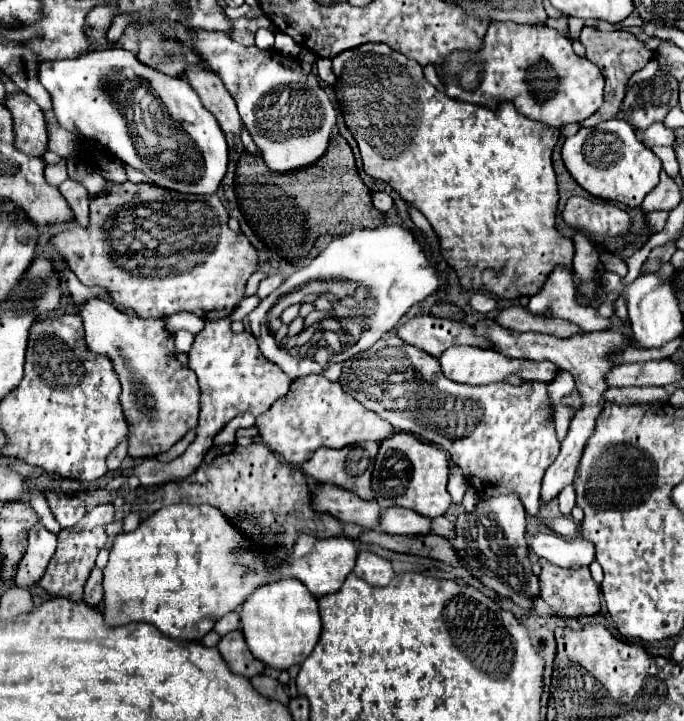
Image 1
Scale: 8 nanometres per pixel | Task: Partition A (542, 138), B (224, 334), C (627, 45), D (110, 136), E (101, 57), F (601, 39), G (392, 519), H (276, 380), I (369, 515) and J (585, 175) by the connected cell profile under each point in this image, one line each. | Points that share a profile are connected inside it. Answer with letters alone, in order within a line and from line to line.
A
B H
C F
D E
G
I
J

